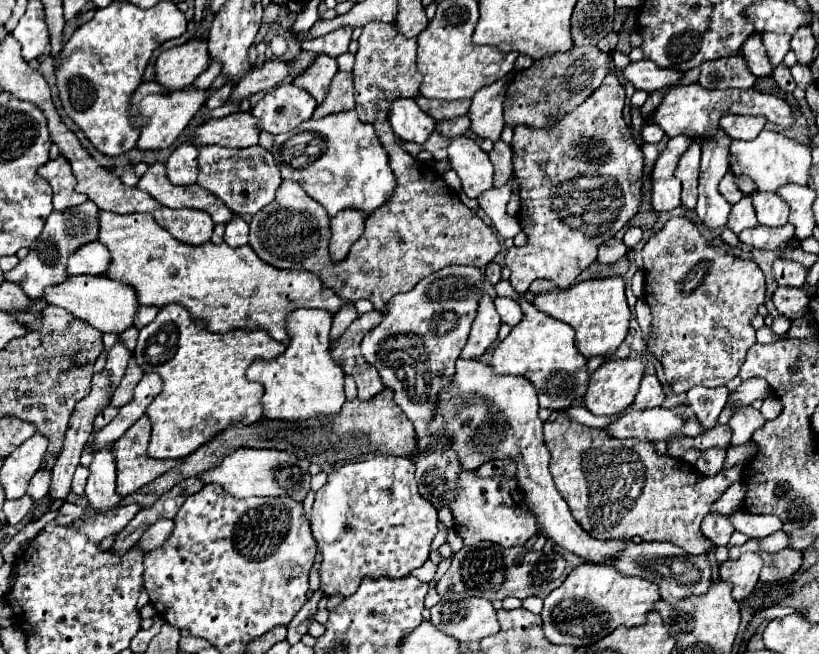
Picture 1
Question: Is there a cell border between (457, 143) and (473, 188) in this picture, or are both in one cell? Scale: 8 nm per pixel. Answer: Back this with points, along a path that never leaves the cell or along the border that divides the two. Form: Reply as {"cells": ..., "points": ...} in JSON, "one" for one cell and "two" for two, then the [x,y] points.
{"cells":"one","points":[[477,187]]}

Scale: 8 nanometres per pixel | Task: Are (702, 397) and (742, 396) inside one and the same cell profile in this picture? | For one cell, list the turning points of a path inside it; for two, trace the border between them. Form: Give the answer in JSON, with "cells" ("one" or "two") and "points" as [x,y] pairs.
{"cells":"two","points":[[718,425],[719,416],[721,415],[721,412],[723,411],[723,408],[725,407],[725,404],[728,401],[728,395],[730,393]]}

